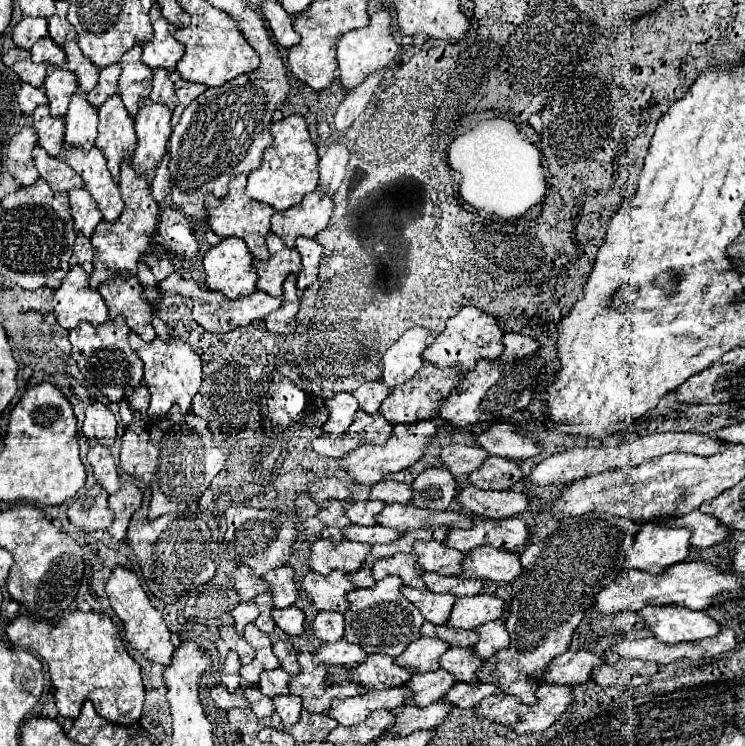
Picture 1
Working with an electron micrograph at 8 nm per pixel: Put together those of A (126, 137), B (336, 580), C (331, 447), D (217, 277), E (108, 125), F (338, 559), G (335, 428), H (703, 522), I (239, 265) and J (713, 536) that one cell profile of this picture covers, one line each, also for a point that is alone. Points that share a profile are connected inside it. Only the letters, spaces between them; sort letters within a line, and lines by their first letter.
A E
B
C
D I
F
G
H J

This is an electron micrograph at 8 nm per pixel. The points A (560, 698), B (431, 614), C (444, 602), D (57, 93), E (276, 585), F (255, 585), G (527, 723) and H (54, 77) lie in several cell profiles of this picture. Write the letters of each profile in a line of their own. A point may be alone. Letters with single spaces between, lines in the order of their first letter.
A G
B C
D H
E
F

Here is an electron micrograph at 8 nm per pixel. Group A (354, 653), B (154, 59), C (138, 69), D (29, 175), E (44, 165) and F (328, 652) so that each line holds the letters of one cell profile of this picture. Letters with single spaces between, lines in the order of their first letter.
A F
B
C
D
E

